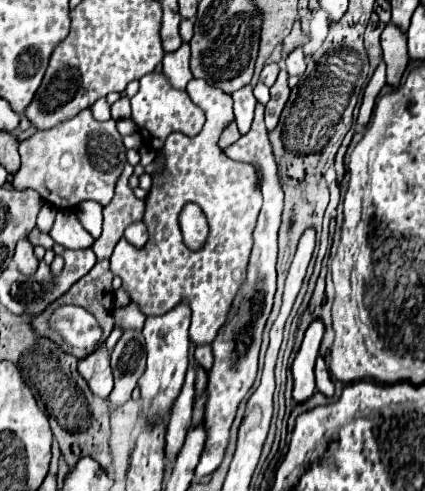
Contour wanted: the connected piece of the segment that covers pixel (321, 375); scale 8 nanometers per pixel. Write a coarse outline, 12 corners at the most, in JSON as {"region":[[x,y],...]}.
{"region":[[322,357],[316,359],[316,389],[334,395],[334,383]]}

